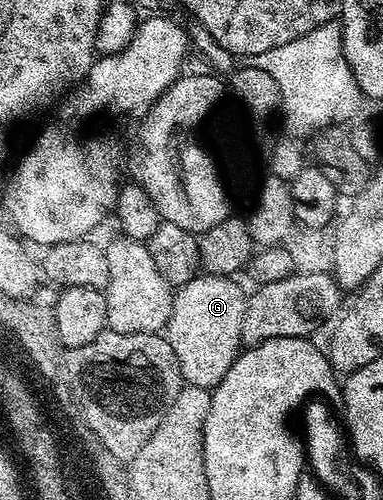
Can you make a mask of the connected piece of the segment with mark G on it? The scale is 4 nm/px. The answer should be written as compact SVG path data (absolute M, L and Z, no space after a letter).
M197 274L174 289L165 335L173 346L173 354L177 354L179 369L188 384L214 390L241 351L241 324L248 293L243 292L237 281L229 276Z

